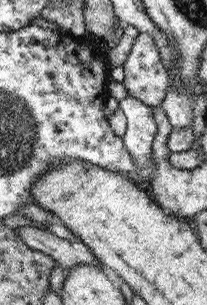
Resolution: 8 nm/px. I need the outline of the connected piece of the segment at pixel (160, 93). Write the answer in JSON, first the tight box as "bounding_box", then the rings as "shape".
{"bounding_box":[123,33,170,107],"shape":[[[140,33],[132,45],[128,58],[123,63],[123,85],[128,89],[129,96],[140,100],[149,107],[158,107],[167,96],[170,85],[166,64],[162,59],[158,44],[150,33]]]}

